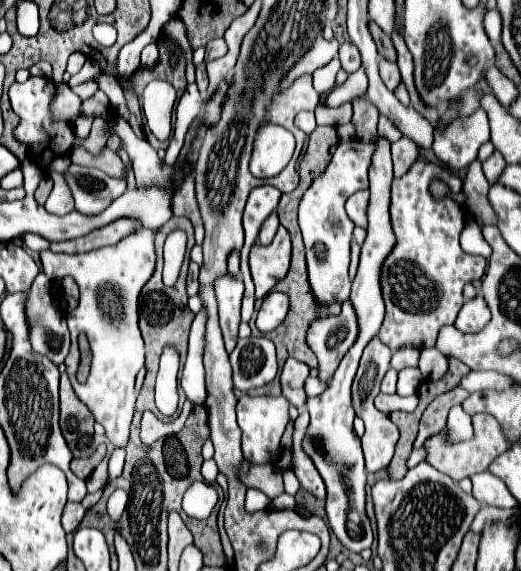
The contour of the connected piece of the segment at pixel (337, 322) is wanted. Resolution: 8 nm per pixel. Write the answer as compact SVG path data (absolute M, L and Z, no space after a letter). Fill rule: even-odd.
M349 302L343 304L343 310L339 316L329 316L323 320L317 318L313 322L307 334L307 342L317 356L317 362L319 362L317 370L319 370L321 382L331 380L341 358L353 346L355 338L357 338L357 318Z

